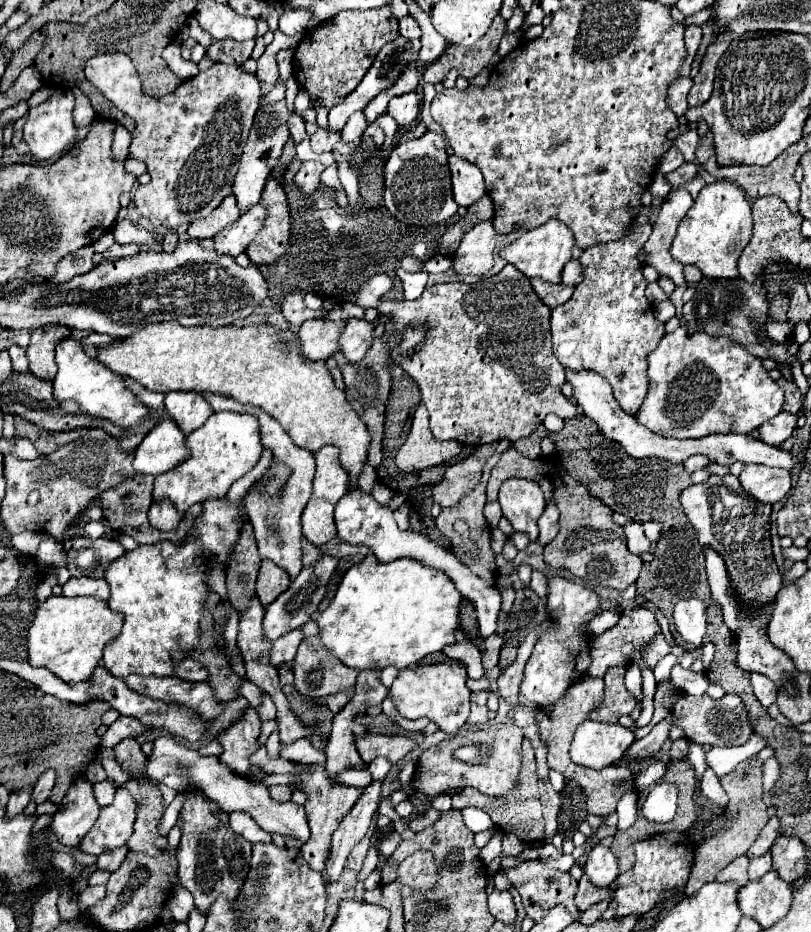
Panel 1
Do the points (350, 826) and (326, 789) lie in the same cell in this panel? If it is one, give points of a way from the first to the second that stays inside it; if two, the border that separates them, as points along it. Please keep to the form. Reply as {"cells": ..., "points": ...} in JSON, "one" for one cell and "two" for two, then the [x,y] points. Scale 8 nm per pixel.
{"cells":"two","points":[[328,859],[329,851],[332,849],[333,833],[337,830],[337,825],[340,825],[344,816],[347,816],[348,812],[356,805],[363,789]]}

